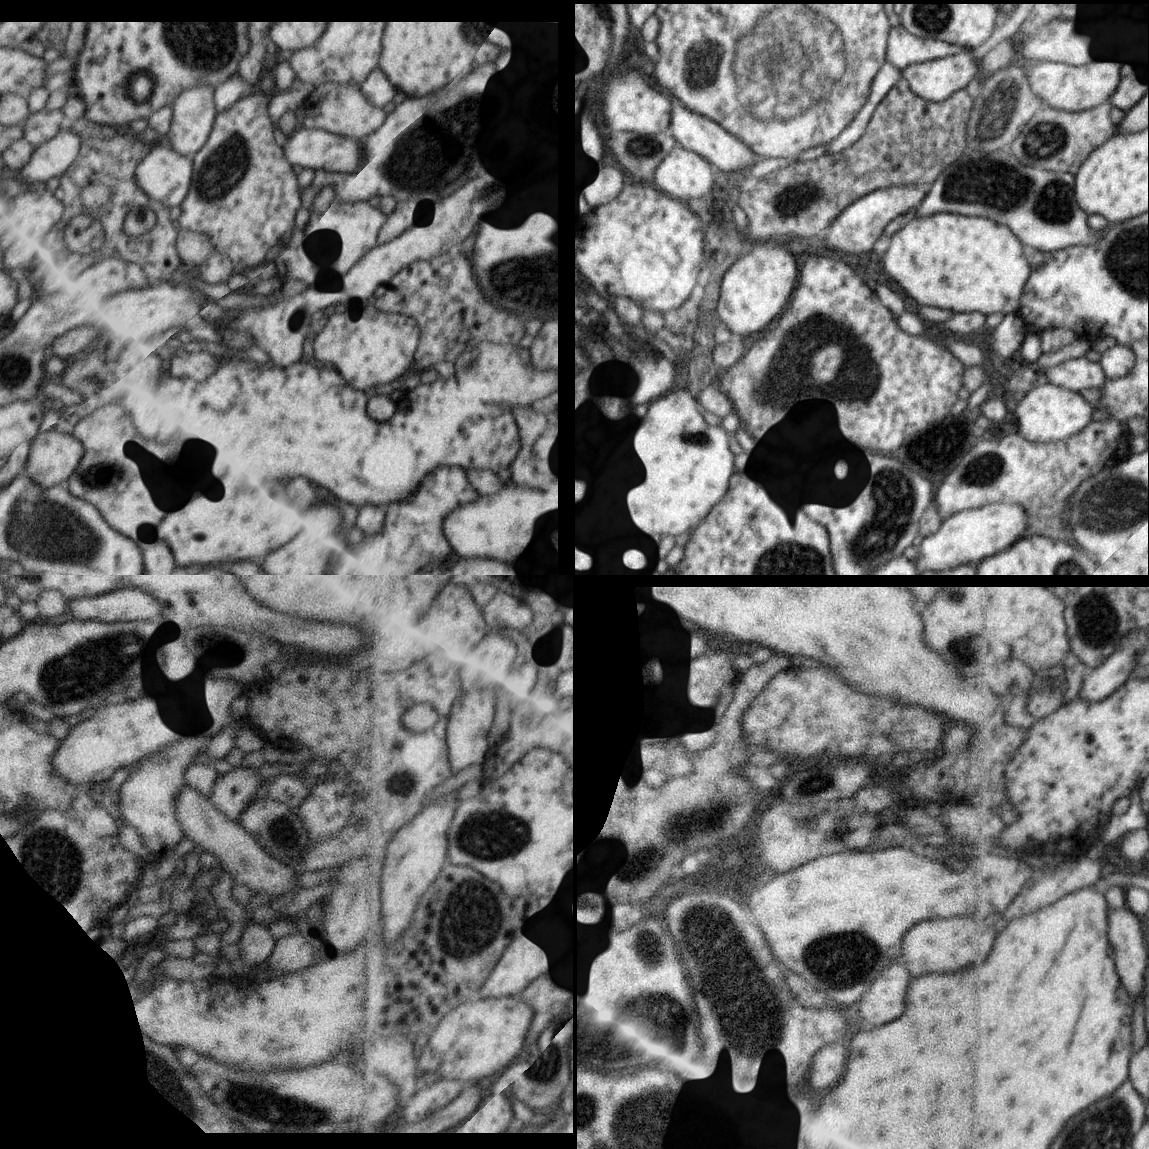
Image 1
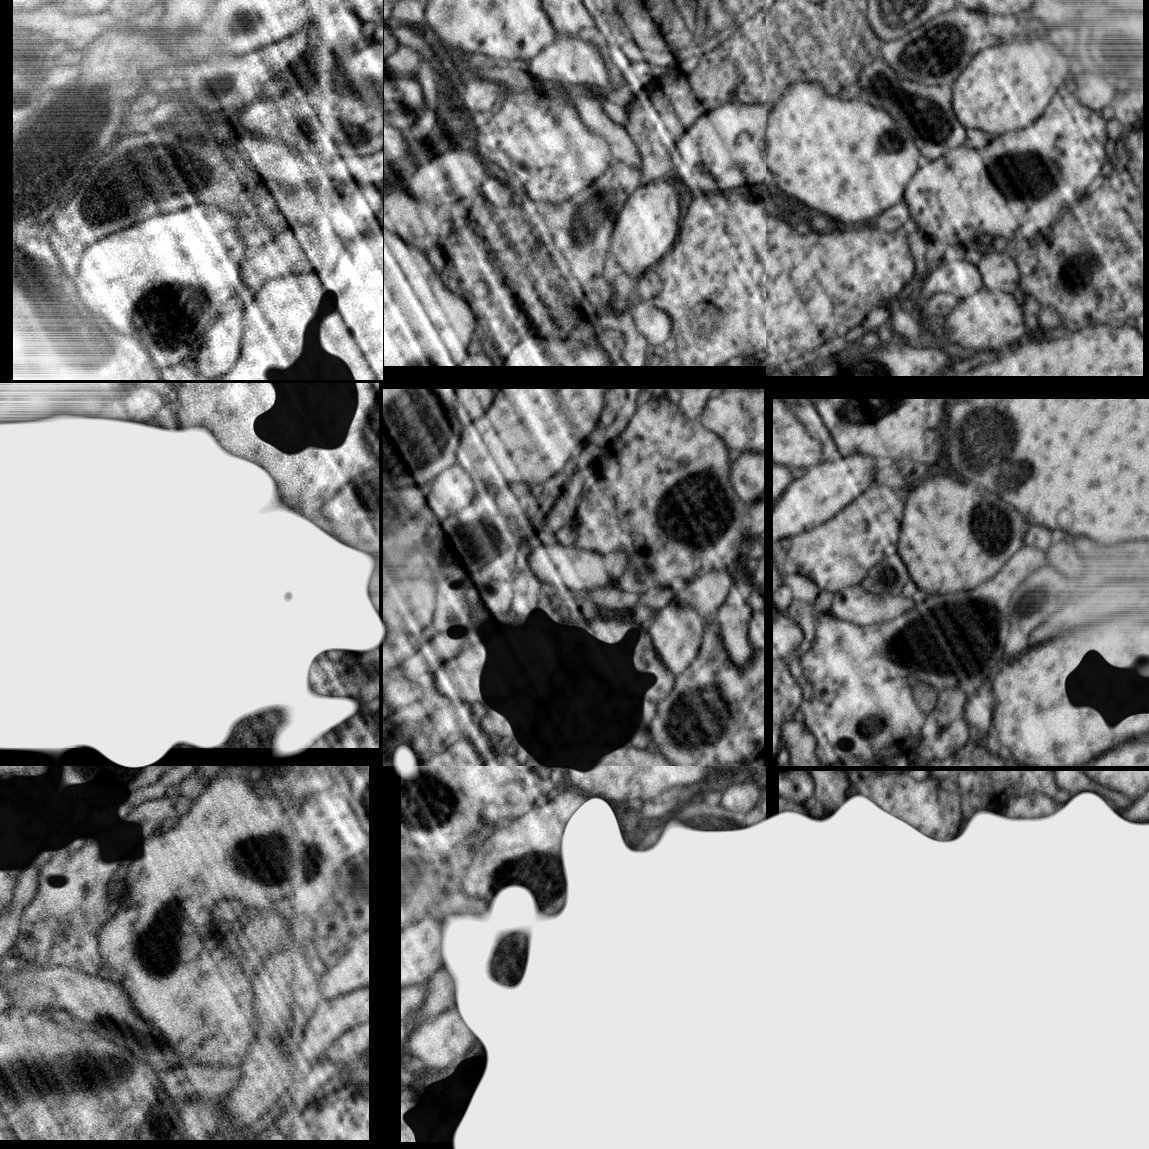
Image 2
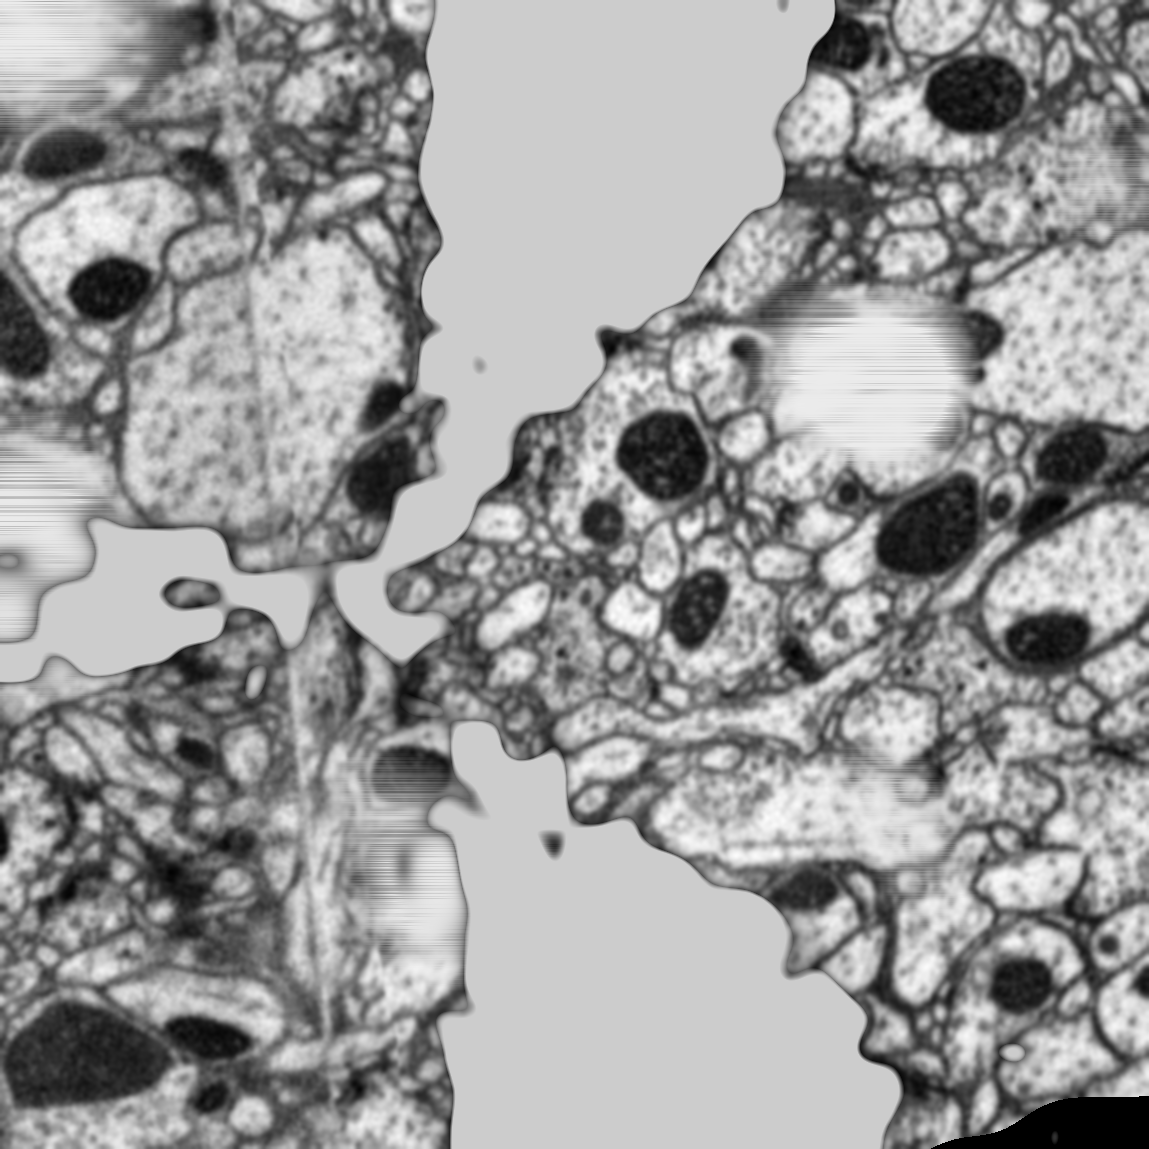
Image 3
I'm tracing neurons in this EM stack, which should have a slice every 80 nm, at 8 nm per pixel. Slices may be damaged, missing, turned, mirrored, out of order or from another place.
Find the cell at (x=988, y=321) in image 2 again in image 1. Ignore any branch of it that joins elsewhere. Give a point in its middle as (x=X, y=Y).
(x=1047, y=414)

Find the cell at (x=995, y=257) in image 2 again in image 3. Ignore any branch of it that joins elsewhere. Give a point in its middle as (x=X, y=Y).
(x=951, y=198)

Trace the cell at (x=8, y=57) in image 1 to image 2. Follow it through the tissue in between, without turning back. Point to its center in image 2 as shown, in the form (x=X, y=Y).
(x=566, y=567)

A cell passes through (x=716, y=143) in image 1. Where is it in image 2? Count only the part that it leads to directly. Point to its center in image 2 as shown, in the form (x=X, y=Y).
(x=560, y=2)

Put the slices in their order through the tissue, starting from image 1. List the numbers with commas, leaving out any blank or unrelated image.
1, 3, 2

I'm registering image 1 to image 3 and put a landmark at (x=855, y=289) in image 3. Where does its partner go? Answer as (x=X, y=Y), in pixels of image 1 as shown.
(x=1001, y=438)

